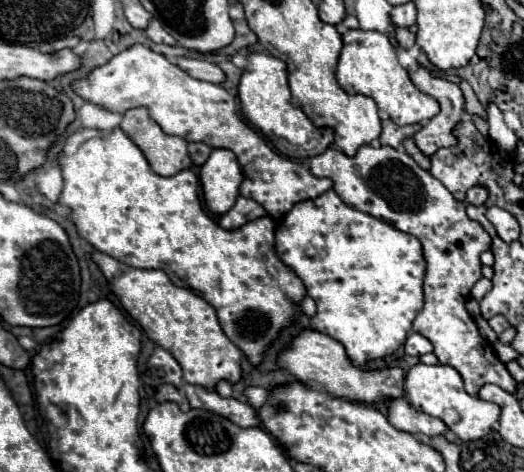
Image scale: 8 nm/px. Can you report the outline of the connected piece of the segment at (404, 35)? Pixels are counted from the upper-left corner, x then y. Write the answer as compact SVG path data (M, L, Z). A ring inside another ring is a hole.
M417 26L411 28L397 28L397 40L403 48L415 46L415 36L417 36Z

